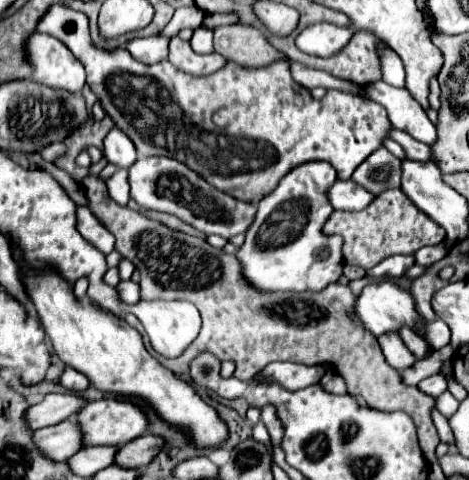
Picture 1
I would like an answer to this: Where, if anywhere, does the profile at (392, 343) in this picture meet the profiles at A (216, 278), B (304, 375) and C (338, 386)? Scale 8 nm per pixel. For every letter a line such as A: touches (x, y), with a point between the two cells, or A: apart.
A: touches (385, 358)
B: apart
C: apart

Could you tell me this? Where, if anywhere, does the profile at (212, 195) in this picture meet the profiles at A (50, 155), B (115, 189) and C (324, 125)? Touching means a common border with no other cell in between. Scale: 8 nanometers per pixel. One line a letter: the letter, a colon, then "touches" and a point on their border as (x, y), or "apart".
A: apart
B: touches (128, 185)
C: touches (200, 176)

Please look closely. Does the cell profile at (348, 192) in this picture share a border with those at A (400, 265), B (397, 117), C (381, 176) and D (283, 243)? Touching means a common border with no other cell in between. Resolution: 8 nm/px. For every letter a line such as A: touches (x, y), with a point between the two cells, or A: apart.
A: apart
B: apart
C: touches (361, 186)
D: touches (325, 194)

